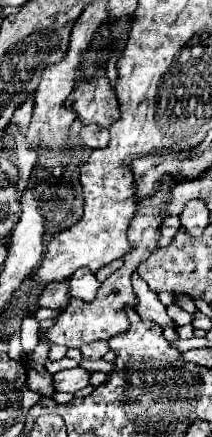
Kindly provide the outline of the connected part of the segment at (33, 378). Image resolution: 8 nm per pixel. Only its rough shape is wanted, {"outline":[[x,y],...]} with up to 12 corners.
{"outline":[[27,361],[27,385],[51,397],[53,377],[35,361]]}

